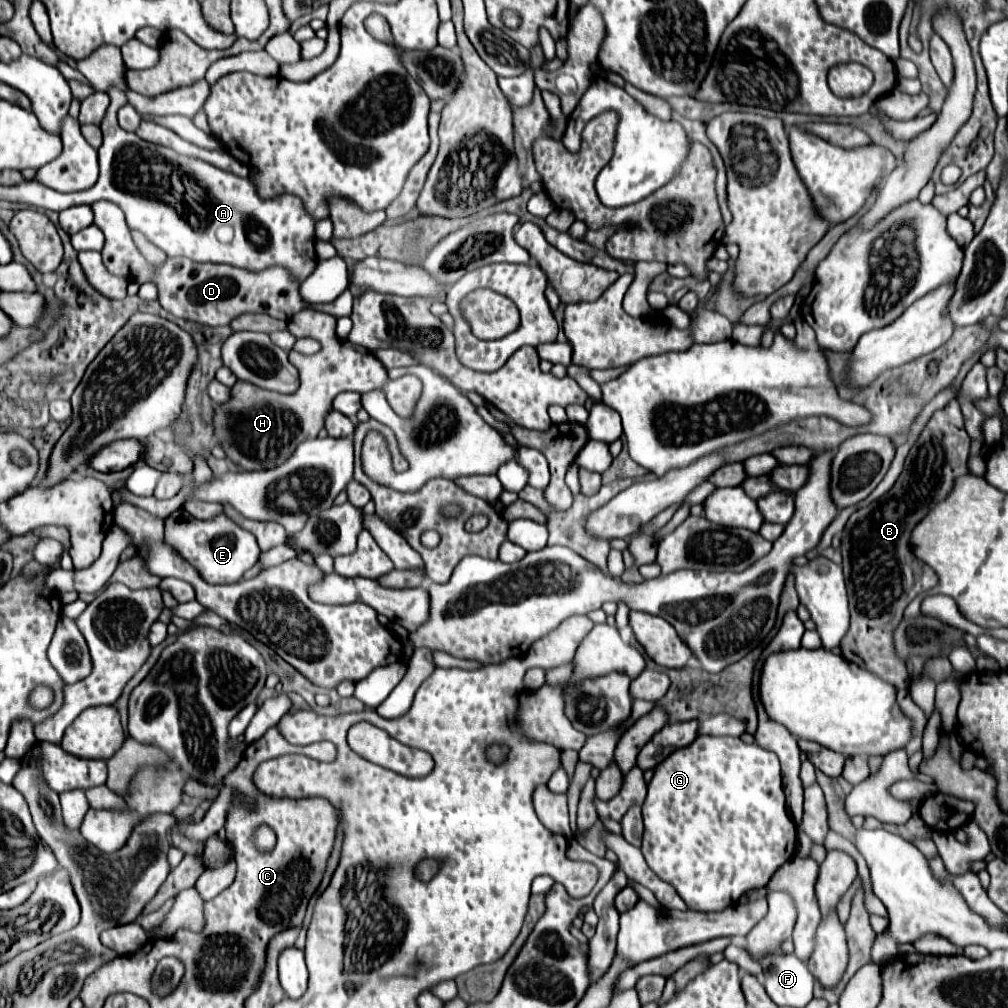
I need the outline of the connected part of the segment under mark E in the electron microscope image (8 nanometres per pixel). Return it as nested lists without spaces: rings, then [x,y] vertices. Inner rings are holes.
[[[180,508],[166,518],[166,536],[168,544],[172,544],[182,556],[188,556],[188,560],[192,560],[192,566],[210,584],[240,582],[244,572],[250,570],[260,556],[260,548],[256,544],[254,534],[240,528],[224,514],[212,520],[196,520],[186,510]]]

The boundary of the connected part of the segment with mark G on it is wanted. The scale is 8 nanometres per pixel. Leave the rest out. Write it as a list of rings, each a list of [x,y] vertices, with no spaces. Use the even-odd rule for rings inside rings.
[[[698,736],[690,746],[672,752],[654,770],[642,806],[642,854],[648,866],[676,888],[690,910],[714,912],[736,904],[748,890],[764,888],[772,872],[796,850],[796,826],[788,814],[778,756],[734,736]]]

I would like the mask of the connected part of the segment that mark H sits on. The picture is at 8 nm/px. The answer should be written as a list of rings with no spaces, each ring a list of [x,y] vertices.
[[[306,308],[294,316],[294,320],[288,324],[288,330],[296,338],[308,336],[322,344],[320,352],[312,356],[294,350],[290,352],[292,364],[300,372],[300,388],[294,394],[280,394],[238,380],[232,386],[230,400],[216,406],[214,410],[214,440],[222,446],[222,450],[234,464],[248,470],[272,468],[276,464],[282,464],[300,442],[318,436],[318,432],[324,428],[326,416],[332,410],[334,398],[346,390],[360,394],[382,390],[388,398],[388,404],[398,416],[412,414],[412,408],[420,396],[420,380],[416,376],[402,376],[398,380],[390,380],[384,364],[372,352],[336,336],[334,316]]]

